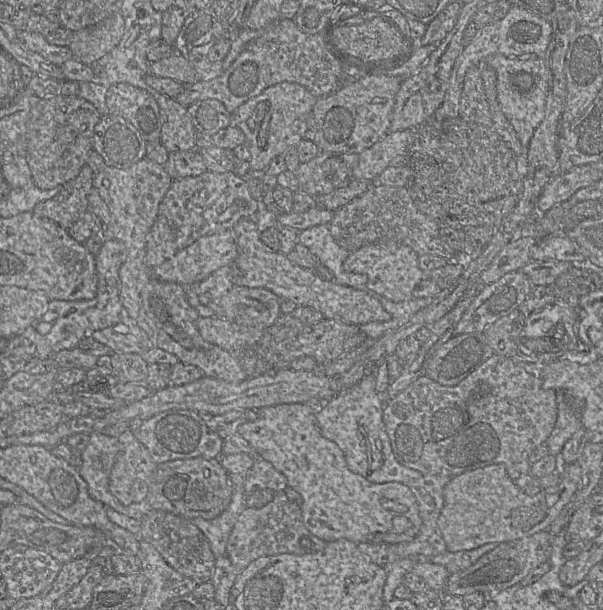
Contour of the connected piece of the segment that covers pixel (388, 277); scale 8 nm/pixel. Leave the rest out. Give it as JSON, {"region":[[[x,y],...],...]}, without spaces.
{"region":[[[379,241],[352,252],[343,262],[346,272],[366,276],[365,288],[372,295],[379,295],[392,302],[412,298],[412,291],[426,277],[419,267],[419,256],[407,245],[396,241]]]}

